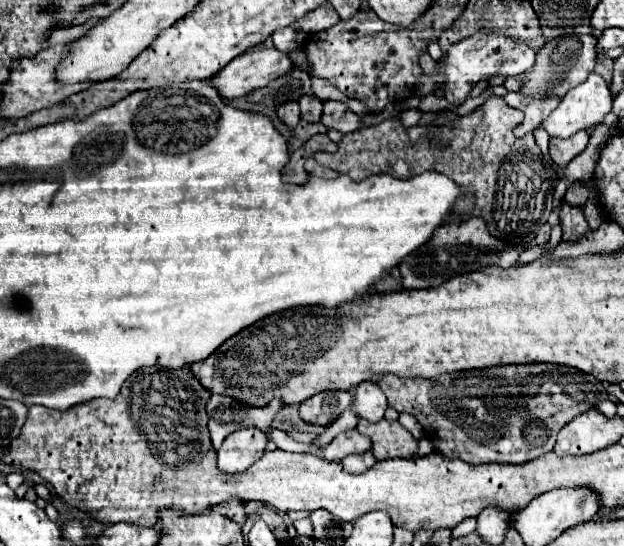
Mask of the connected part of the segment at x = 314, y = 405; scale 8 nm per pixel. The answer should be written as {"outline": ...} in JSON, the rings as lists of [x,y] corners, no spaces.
{"outline":[[[322,391],[300,403],[300,417],[312,425],[330,425],[352,403],[350,391]]]}

